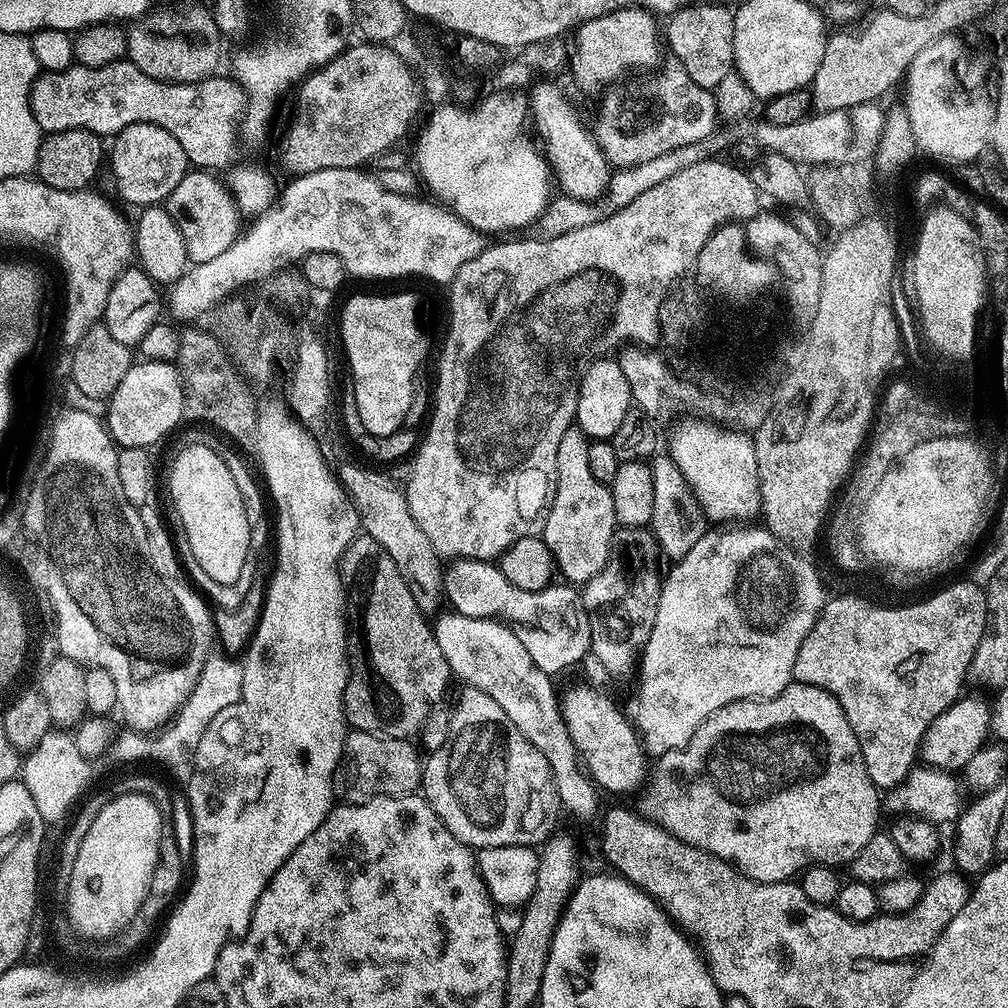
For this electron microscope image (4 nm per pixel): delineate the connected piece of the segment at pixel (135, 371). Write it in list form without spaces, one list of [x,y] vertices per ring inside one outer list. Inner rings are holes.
[[[144,360],[133,363],[132,369],[118,382],[118,390],[107,401],[108,420],[106,416],[106,427],[109,436],[121,449],[138,447],[151,449],[151,444],[156,444],[167,432],[172,432],[176,428],[176,423],[184,420],[183,416],[183,390],[184,384],[180,378],[180,369],[175,363],[163,360]]]

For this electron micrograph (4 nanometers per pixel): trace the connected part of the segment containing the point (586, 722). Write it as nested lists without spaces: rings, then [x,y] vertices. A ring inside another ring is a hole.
[[[580,684],[577,688],[570,689],[565,696],[563,693],[562,711],[579,759],[586,762],[587,775],[597,789],[604,792],[632,792],[645,783],[644,746],[633,721],[629,717],[627,720],[620,713],[619,706],[606,693],[599,692],[588,684]]]

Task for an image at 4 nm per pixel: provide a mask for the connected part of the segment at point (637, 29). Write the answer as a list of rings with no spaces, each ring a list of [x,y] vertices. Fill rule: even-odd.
[[[619,8],[613,12],[602,14],[593,20],[585,20],[576,33],[576,54],[571,55],[570,68],[576,75],[576,80],[580,84],[600,84],[605,85],[611,81],[619,68],[628,68],[630,70],[639,60],[648,60],[656,52],[656,20],[657,17],[646,8]]]

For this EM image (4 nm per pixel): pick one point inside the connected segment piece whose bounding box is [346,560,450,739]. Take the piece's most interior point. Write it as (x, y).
(402, 645)

